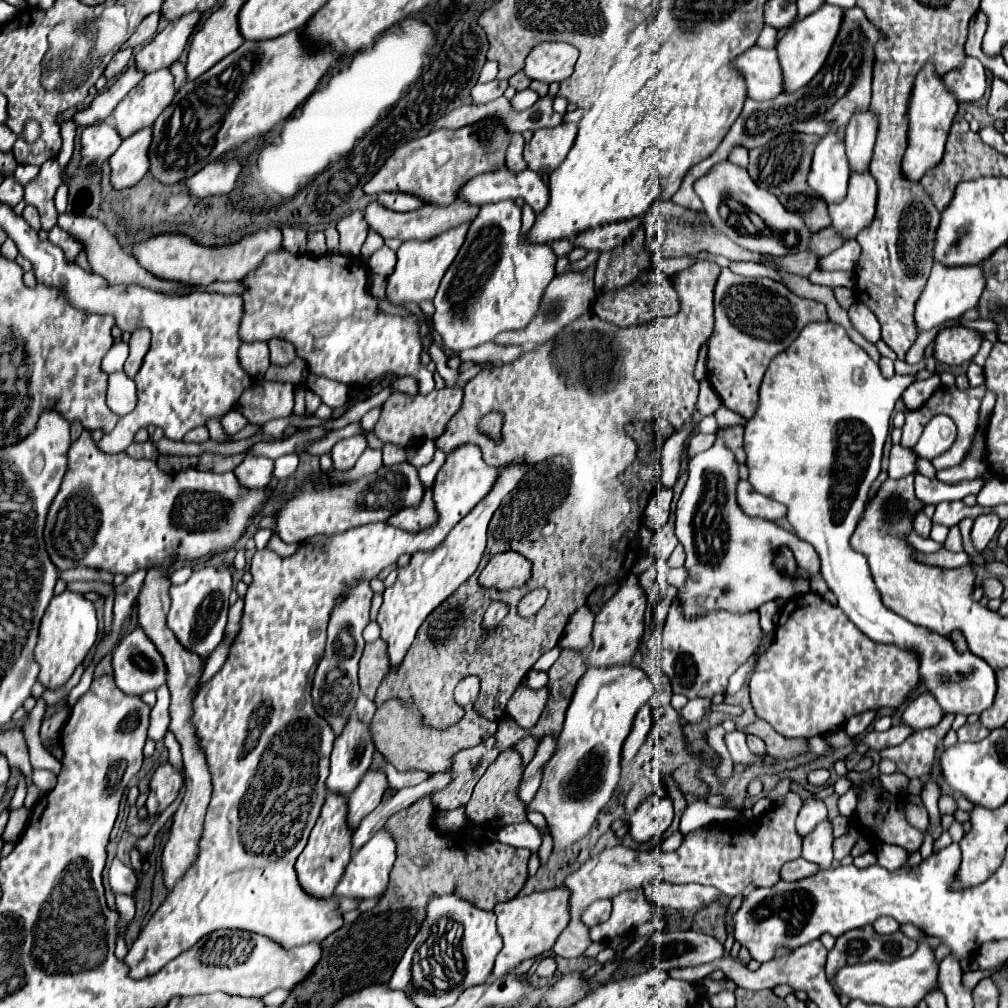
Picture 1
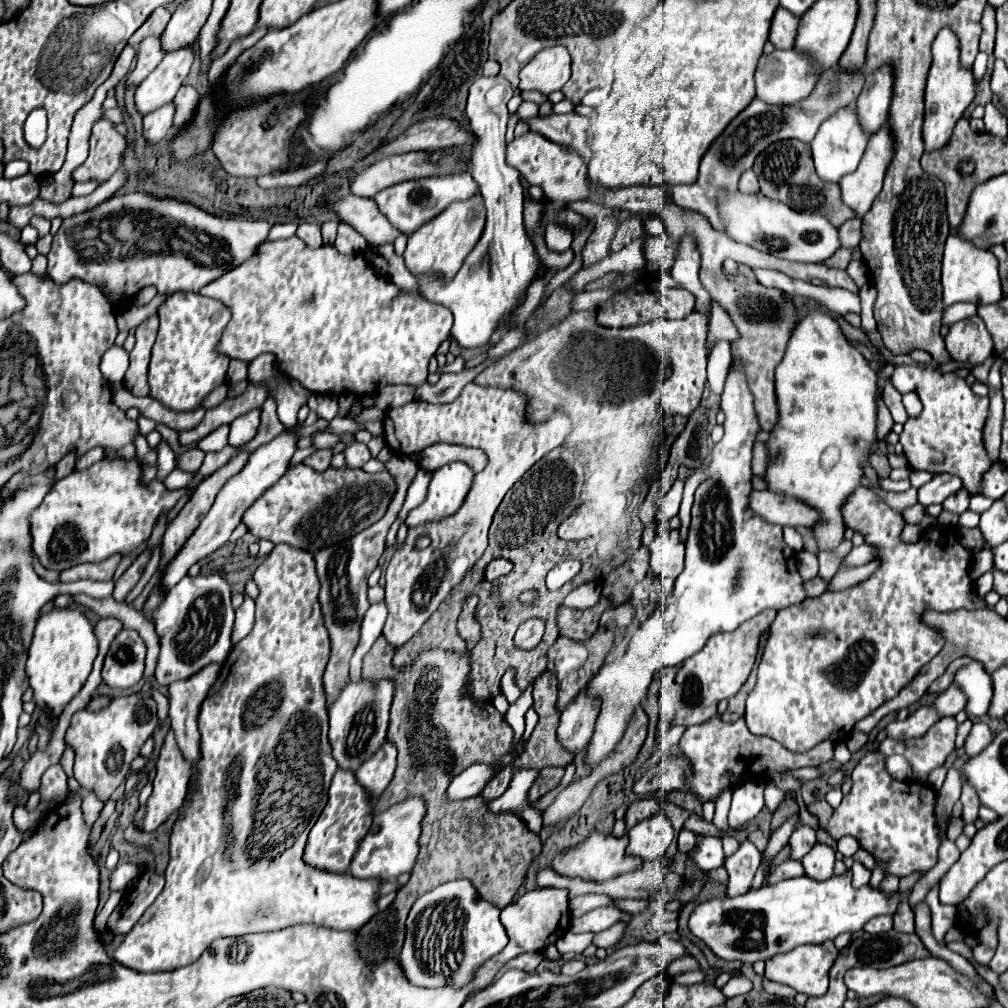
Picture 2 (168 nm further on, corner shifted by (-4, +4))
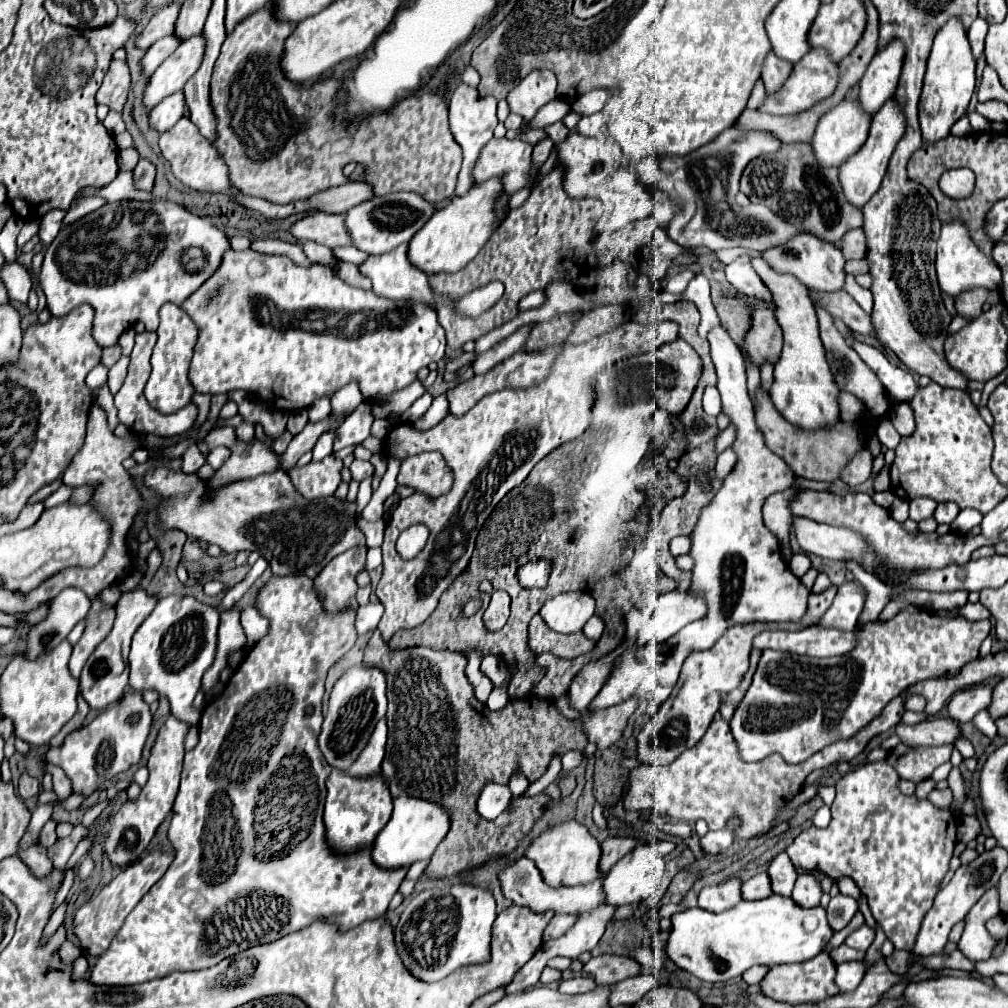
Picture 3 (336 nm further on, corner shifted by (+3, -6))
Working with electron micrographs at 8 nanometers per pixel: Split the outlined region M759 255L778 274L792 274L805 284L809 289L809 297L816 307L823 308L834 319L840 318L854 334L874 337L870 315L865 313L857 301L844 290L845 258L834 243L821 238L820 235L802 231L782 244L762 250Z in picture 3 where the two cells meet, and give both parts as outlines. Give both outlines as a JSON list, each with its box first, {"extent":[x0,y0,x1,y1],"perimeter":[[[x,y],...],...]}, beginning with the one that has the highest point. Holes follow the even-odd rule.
[{"extent":[759,231,846,292],"perimeter":[[[802,231],[782,244],[762,250],[759,255],[778,274],[792,274],[813,291],[834,292],[844,289],[846,272],[843,253],[834,243],[821,238],[820,235]]]},{"extent":[809,289,874,337],"perimeter":[[[809,289],[809,297],[816,307],[823,308],[834,319],[840,318],[845,322],[854,334],[874,337],[870,315],[865,313],[857,301],[844,289],[834,290],[834,292]]]}]

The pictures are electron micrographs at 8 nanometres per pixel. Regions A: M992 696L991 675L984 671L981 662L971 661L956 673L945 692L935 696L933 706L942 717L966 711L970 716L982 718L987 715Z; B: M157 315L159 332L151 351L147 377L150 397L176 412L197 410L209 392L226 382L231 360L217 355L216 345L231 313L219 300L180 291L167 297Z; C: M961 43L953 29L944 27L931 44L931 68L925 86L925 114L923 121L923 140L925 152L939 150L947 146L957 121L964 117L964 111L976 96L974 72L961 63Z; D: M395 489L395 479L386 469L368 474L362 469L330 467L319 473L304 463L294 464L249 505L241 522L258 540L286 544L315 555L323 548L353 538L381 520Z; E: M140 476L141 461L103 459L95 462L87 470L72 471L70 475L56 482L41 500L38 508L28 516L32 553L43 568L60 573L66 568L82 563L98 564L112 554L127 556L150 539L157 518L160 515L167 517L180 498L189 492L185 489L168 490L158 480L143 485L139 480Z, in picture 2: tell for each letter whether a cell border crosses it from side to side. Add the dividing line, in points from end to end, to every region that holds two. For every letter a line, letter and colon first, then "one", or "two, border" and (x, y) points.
A: two, border (953, 683), (965, 694), (965, 710)
B: one
C: one
D: one
E: one

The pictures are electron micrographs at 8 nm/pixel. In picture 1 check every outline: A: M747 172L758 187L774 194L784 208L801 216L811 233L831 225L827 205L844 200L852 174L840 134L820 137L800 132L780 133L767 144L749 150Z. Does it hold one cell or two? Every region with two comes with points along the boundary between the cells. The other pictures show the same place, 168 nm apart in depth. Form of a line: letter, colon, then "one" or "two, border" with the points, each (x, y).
A: two, border (821, 137), (815, 144), (812, 153), (806, 183), (820, 196), (826, 205)

